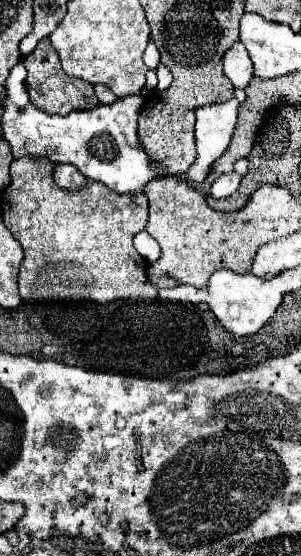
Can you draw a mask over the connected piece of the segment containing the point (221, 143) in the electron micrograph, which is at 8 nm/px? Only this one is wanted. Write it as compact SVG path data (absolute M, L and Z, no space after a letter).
M235 98L221 104L203 106L197 110L195 125L197 160L183 176L179 176L181 182L193 188L205 182L211 164L230 144L237 123L237 110L239 102Z

